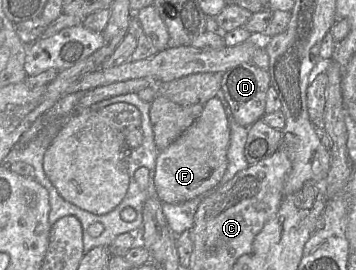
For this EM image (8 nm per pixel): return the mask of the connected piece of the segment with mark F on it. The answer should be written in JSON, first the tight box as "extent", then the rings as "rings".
{"extent":[155,96,230,204],"rings":[[[216,96],[203,105],[203,111],[194,123],[174,142],[158,153],[155,168],[155,187],[163,203],[180,204],[191,200],[214,187],[227,169],[227,151],[230,143],[230,127],[222,102]]]}

